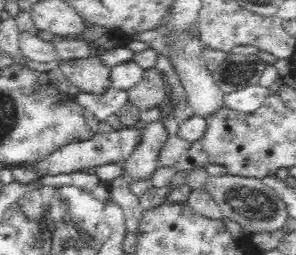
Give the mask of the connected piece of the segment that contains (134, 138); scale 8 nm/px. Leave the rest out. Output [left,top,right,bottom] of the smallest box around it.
[28,128,141,176]

